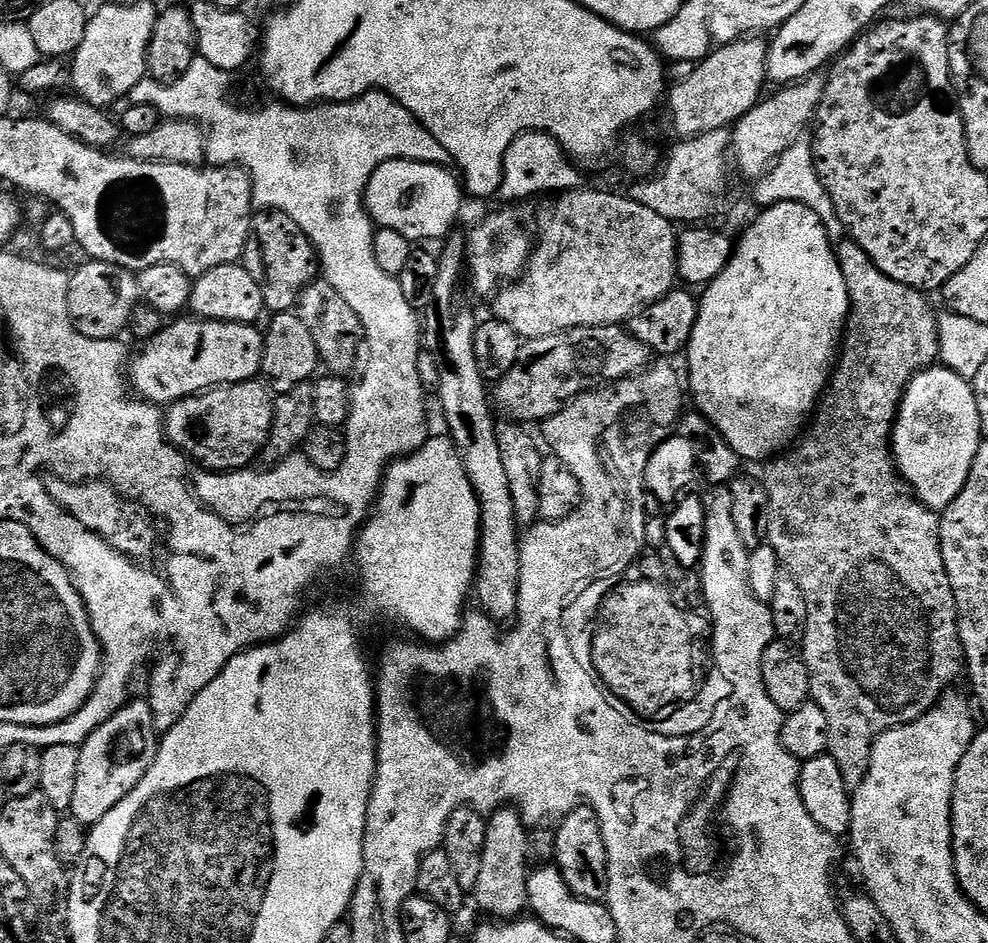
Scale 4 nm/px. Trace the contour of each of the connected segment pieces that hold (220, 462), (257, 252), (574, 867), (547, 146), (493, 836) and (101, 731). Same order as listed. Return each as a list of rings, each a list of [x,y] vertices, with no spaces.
[[[259,379],[243,380],[237,384],[222,384],[199,392],[196,396],[184,396],[167,405],[163,413],[166,439],[173,448],[183,452],[189,460],[195,460],[201,468],[213,472],[231,472],[249,467],[252,459],[263,453],[264,443],[268,441],[270,426],[274,422],[274,396],[267,383]]]
[[[273,208],[257,211],[252,217],[250,234],[244,247],[242,263],[254,282],[262,289],[265,309],[269,313],[291,312],[300,302],[300,296],[318,276],[318,257],[312,239],[290,214]]]
[[[577,806],[573,812],[563,813],[560,828],[556,833],[556,858],[555,867],[560,869],[566,886],[578,898],[594,900],[597,902],[607,901],[608,883],[608,855],[606,854],[606,842],[602,838],[602,826],[598,814],[593,808]]]
[[[524,132],[518,138],[514,138],[514,142],[510,142],[510,150],[506,150],[504,173],[502,174],[502,182],[498,193],[499,199],[504,199],[503,203],[505,205],[516,206],[519,205],[519,200],[528,200],[531,196],[542,195],[543,192],[559,194],[585,187],[586,180],[575,167],[579,168],[570,159],[568,153],[564,151],[564,147],[558,142],[558,138],[554,138],[548,132]]]
[[[511,807],[497,808],[495,812],[487,817],[486,826],[486,850],[482,850],[482,870],[478,873],[478,882],[474,889],[476,904],[484,912],[489,912],[489,917],[499,918],[507,922],[521,915],[520,911],[528,908],[528,877],[530,865],[526,858],[526,842],[528,841],[529,829],[519,812]]]
[[[147,699],[134,700],[125,703],[109,720],[102,722],[102,726],[98,726],[98,730],[94,730],[84,744],[79,745],[78,783],[74,785],[74,802],[70,809],[71,816],[78,818],[78,822],[91,826],[106,818],[106,814],[110,814],[110,810],[114,810],[114,806],[118,806],[118,802],[122,802],[122,798],[126,798],[126,794],[130,794],[130,790],[142,782],[146,770],[150,770],[154,762],[158,747],[156,716]]]

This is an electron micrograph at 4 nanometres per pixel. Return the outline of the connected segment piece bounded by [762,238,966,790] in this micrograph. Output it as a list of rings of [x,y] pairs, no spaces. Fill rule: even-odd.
[[[851,238],[839,241],[835,249],[838,266],[842,270],[842,278],[846,278],[848,291],[848,322],[842,337],[842,347],[838,352],[838,363],[806,431],[799,437],[795,446],[789,447],[783,454],[769,459],[763,465],[765,468],[762,479],[766,486],[766,494],[770,494],[770,526],[766,542],[772,547],[774,554],[778,554],[783,571],[789,572],[795,578],[806,598],[808,621],[802,637],[802,655],[810,674],[811,703],[822,706],[822,711],[826,714],[826,723],[830,725],[827,755],[832,756],[834,762],[838,762],[842,778],[848,783],[849,789],[854,790],[866,778],[876,738],[886,730],[922,718],[922,714],[929,712],[940,697],[949,691],[952,685],[948,684],[954,683],[962,676],[966,664],[964,647],[960,645],[960,619],[956,613],[954,590],[950,586],[950,578],[942,562],[940,516],[917,498],[907,480],[901,476],[892,455],[892,430],[896,427],[896,413],[900,410],[900,400],[908,389],[908,383],[915,378],[917,372],[935,365],[940,354],[936,325],[938,312],[928,305],[928,300],[924,297],[927,295],[921,289],[894,282],[894,278],[882,274],[882,270],[874,266],[866,250],[862,250],[862,246],[858,246]]]

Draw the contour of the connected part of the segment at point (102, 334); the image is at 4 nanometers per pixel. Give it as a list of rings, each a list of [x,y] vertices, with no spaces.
[[[89,259],[68,278],[68,309],[74,326],[86,338],[114,340],[127,329],[134,306],[141,303],[137,273],[110,262]]]

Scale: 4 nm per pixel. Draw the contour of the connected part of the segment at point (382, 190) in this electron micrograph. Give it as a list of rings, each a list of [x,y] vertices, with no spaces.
[[[420,158],[391,160],[378,166],[364,195],[364,207],[372,217],[373,225],[398,230],[398,234],[413,242],[443,241],[455,229],[452,227],[466,201],[461,181],[457,177],[455,180],[448,171],[447,167]]]

